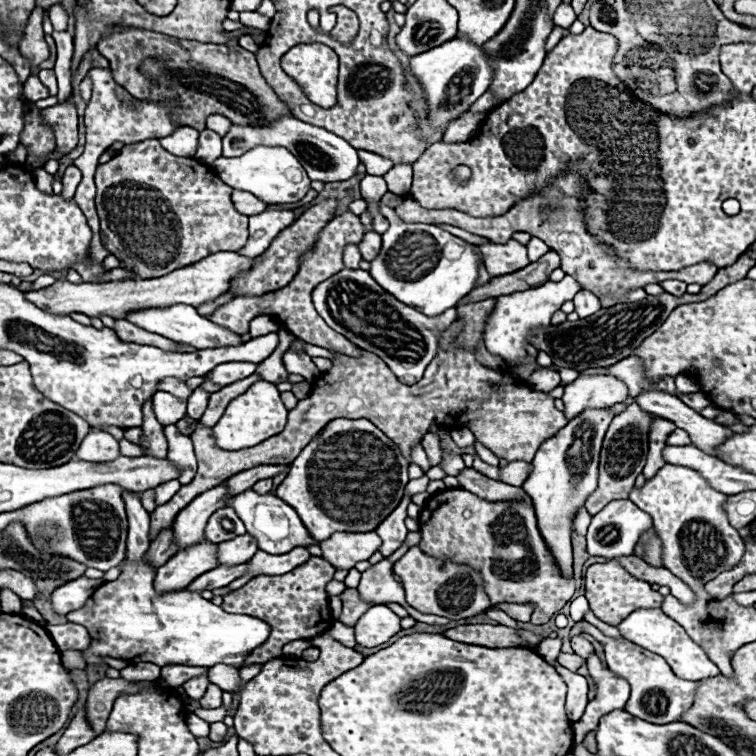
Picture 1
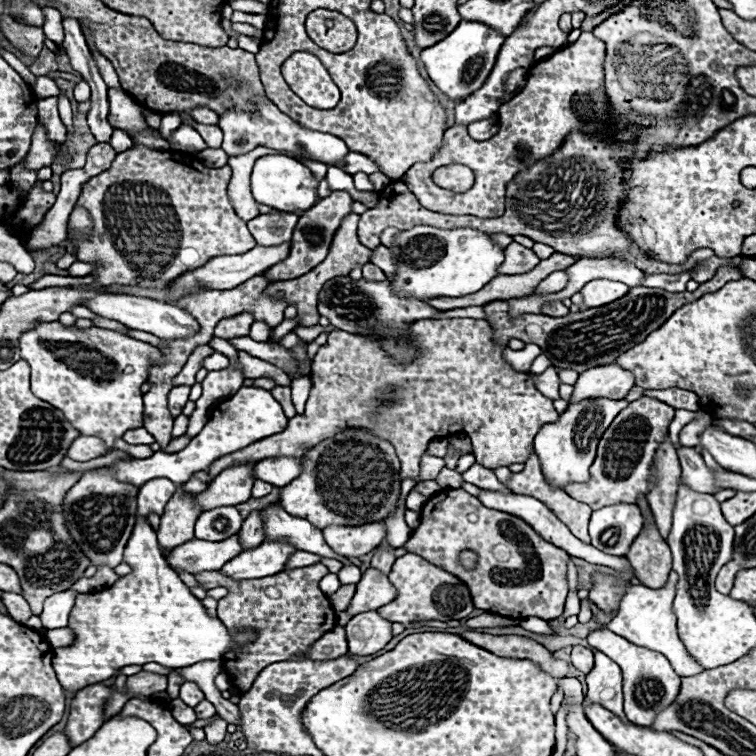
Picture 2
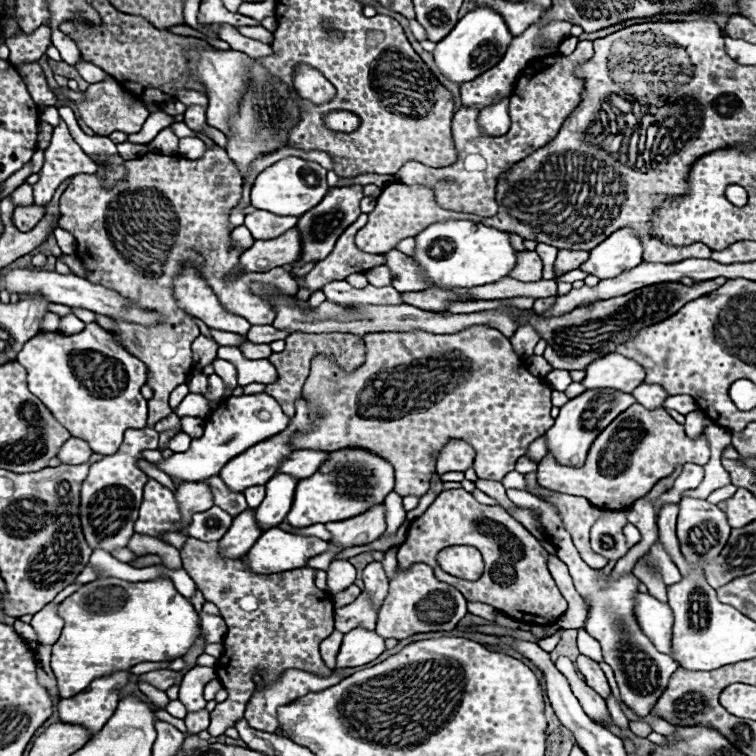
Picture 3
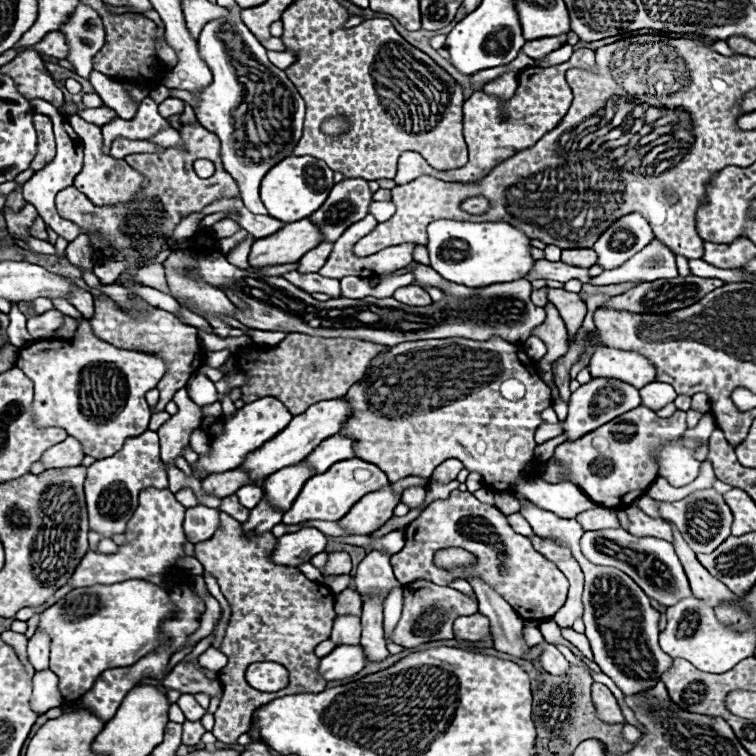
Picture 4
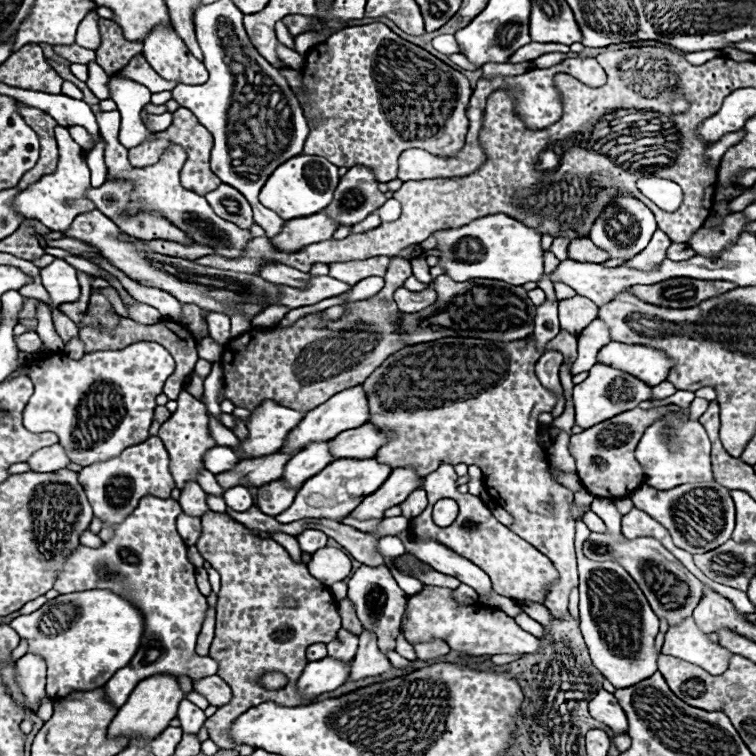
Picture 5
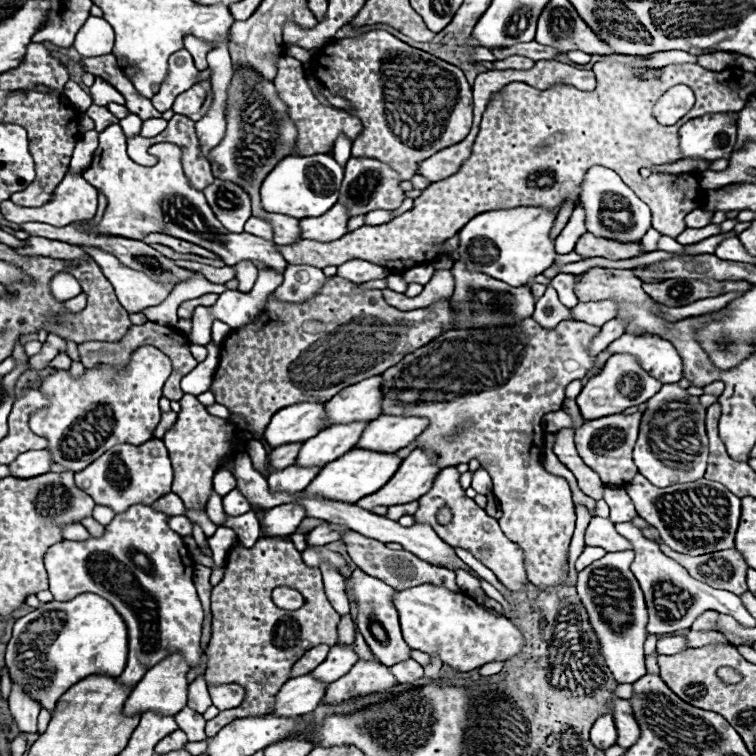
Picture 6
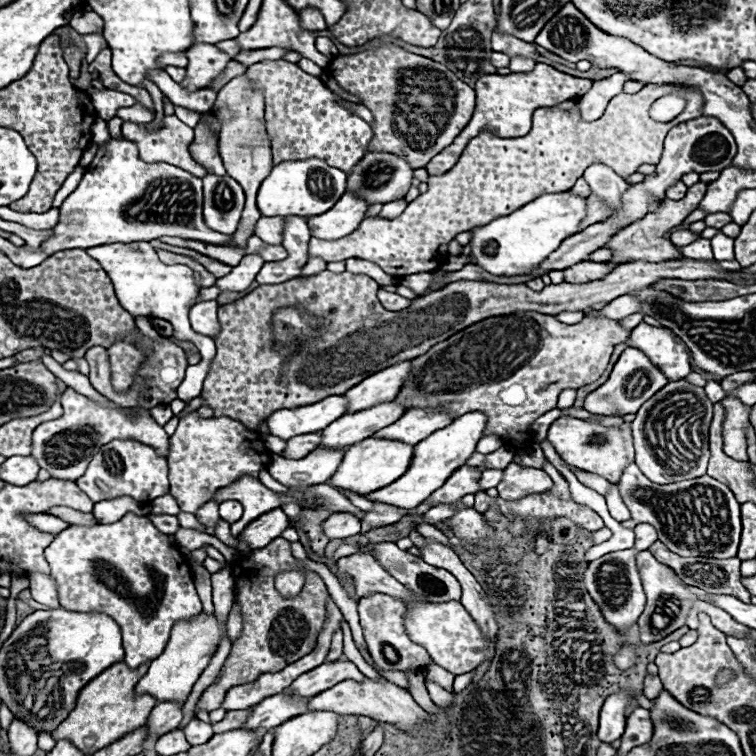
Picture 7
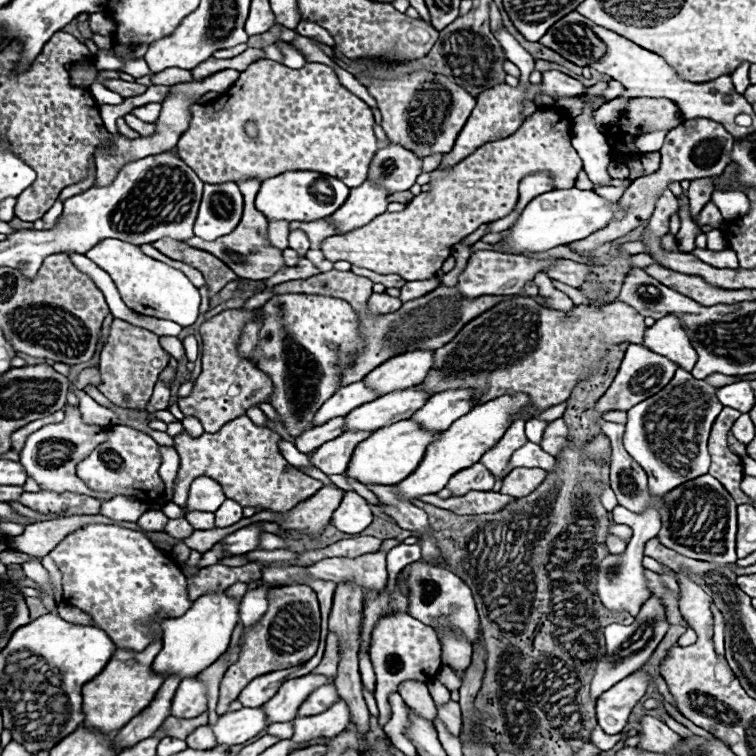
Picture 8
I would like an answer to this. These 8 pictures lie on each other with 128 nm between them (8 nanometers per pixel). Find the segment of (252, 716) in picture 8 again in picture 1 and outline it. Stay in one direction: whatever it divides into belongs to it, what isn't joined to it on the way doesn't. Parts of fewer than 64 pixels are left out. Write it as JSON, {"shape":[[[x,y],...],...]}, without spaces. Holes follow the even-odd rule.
{"shape":[[[378,604],[372,606],[360,620],[354,624],[354,636],[356,642],[364,648],[374,648],[388,638],[392,638],[396,632],[400,632],[400,616],[396,616],[388,606]]]}

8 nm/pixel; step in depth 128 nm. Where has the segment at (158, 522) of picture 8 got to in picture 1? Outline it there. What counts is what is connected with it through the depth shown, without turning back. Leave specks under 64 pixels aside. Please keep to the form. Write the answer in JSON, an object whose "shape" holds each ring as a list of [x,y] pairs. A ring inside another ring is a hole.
{"shape":[[[234,508],[216,510],[204,528],[204,538],[214,544],[236,538],[240,534],[246,534],[246,528],[238,518],[238,514],[234,512]]]}

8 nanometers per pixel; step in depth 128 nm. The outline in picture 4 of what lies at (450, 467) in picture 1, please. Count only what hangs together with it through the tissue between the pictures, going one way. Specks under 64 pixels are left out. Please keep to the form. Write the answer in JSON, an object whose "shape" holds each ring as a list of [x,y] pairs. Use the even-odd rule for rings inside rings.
{"shape":[[[528,504],[520,510],[522,516],[530,522],[532,530],[544,538],[562,538],[572,550],[572,556],[578,560],[584,572],[584,624],[586,624],[586,638],[590,640],[594,662],[602,668],[606,676],[614,680],[614,684],[624,694],[638,694],[642,690],[652,688],[662,672],[670,668],[672,658],[664,654],[658,646],[658,618],[660,614],[652,608],[650,598],[634,584],[630,576],[626,576],[618,568],[598,566],[588,562],[580,552],[580,536],[570,536],[570,532],[582,532],[574,518],[558,518],[556,514],[542,510],[534,504]]]}

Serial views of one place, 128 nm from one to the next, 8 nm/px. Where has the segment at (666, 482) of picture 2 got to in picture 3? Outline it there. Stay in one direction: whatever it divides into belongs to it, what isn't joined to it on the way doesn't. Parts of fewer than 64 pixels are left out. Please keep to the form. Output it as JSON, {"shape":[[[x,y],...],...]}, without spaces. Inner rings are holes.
{"shape":[[[666,504],[662,508],[658,516],[658,530],[660,530],[658,540],[666,546],[672,562],[680,568],[680,574],[686,576],[690,574],[690,570],[694,570],[694,566],[690,566],[690,562],[686,562],[684,554],[680,552],[678,538],[676,538],[676,514],[678,514],[678,504]]]}

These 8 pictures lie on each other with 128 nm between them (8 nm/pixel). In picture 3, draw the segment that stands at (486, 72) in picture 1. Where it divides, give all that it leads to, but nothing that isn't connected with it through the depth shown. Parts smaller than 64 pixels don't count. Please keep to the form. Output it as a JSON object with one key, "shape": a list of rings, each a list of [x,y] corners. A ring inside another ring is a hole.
{"shape":[[[478,6],[470,10],[462,20],[458,20],[454,30],[442,42],[438,42],[434,60],[452,82],[464,84],[496,66],[502,60],[502,54],[506,52],[506,46],[510,46],[512,38],[514,36],[510,34],[504,18],[496,10],[490,10],[488,6]]]}

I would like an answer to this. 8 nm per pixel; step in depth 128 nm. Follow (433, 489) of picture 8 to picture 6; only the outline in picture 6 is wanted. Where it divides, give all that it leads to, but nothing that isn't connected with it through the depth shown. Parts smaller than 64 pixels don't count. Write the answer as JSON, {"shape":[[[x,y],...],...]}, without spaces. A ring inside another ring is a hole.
{"shape":[[[414,448],[400,464],[394,478],[390,478],[390,482],[386,482],[386,486],[382,486],[382,490],[378,490],[376,494],[360,498],[358,506],[370,510],[374,506],[414,502],[430,490],[440,470],[442,468],[436,464],[436,458],[432,454],[426,454],[426,450],[422,448]]]}

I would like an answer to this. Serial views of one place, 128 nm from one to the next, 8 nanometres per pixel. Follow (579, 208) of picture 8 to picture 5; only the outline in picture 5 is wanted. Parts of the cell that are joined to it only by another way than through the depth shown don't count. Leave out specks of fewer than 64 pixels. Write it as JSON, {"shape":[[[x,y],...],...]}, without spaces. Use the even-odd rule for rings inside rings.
{"shape":[[[488,214],[462,228],[440,230],[434,236],[438,238],[436,254],[440,258],[440,264],[430,270],[432,278],[438,278],[440,274],[448,274],[456,282],[466,282],[472,278],[490,278],[508,282],[512,286],[538,282],[542,278],[544,272],[542,268],[544,250],[540,246],[542,236],[534,228],[506,214]]]}

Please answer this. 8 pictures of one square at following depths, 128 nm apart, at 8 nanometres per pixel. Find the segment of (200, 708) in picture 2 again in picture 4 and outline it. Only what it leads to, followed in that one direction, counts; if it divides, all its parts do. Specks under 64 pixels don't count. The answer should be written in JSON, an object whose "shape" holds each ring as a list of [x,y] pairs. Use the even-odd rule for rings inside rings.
{"shape":[[[184,722],[184,732],[182,732],[182,744],[184,746],[196,746],[204,734],[204,728],[200,722]]]}

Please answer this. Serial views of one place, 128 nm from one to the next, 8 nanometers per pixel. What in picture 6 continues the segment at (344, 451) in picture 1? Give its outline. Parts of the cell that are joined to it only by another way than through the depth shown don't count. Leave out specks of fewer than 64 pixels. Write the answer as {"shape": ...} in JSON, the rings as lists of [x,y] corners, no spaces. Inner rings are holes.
{"shape":[[[350,450],[346,452],[342,458],[336,458],[334,462],[328,462],[328,466],[322,468],[322,472],[314,478],[314,482],[310,482],[310,486],[304,490],[306,494],[318,494],[330,500],[340,500],[340,502],[358,502],[360,498],[364,498],[366,494],[374,494],[376,490],[380,490],[398,470],[398,466],[402,464],[402,458],[398,458],[396,454],[388,454],[388,452],[374,452],[374,450]],[[282,504],[266,510],[262,520],[262,536],[290,536],[298,524],[306,518],[306,512],[298,504]]]}

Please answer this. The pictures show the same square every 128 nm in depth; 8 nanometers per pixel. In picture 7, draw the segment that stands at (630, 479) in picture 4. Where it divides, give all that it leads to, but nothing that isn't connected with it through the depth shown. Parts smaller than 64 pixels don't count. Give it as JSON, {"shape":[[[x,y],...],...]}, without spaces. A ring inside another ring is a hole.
{"shape":[[[560,416],[548,430],[548,442],[554,446],[556,454],[570,466],[576,466],[586,472],[594,472],[608,482],[616,484],[624,466],[634,462],[634,448],[632,448],[632,434],[630,424],[622,424],[620,430],[606,428],[598,424],[588,424],[584,420],[572,416]]]}

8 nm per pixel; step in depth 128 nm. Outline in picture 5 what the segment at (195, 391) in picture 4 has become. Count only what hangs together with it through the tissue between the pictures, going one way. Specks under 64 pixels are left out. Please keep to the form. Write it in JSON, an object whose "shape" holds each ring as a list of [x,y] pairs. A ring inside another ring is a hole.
{"shape":[[[210,416],[210,430],[212,430],[212,436],[214,436],[214,440],[220,444],[220,446],[230,446],[230,448],[238,448],[238,438],[228,430],[228,428],[224,428],[224,426],[220,426],[216,420],[214,420],[214,416]]]}

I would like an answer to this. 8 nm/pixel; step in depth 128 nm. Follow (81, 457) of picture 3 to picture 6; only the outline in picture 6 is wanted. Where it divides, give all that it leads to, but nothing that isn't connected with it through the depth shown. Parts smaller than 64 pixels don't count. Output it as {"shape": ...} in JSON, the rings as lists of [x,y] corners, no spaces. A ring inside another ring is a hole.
{"shape":[[[28,450],[8,464],[10,476],[14,478],[34,478],[38,474],[46,474],[50,466],[52,466],[52,460],[48,450]]]}

